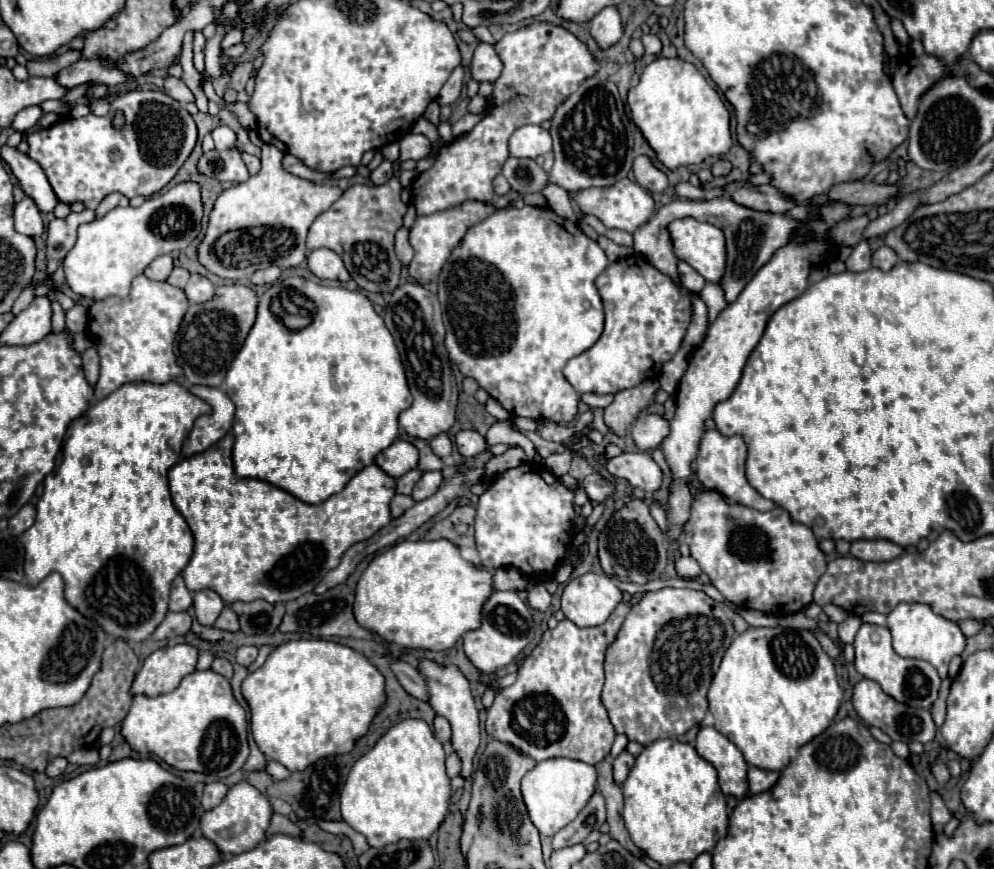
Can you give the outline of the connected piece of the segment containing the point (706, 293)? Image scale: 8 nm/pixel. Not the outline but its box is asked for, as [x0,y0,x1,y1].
[700,283,728,325]

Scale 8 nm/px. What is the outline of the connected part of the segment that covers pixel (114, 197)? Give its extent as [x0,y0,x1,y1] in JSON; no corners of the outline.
[96,193,128,219]

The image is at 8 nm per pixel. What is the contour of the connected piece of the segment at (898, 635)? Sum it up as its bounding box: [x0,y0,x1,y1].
[888,603,966,677]

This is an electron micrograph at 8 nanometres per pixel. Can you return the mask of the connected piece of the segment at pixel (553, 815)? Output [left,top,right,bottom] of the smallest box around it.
[522,757,596,837]

